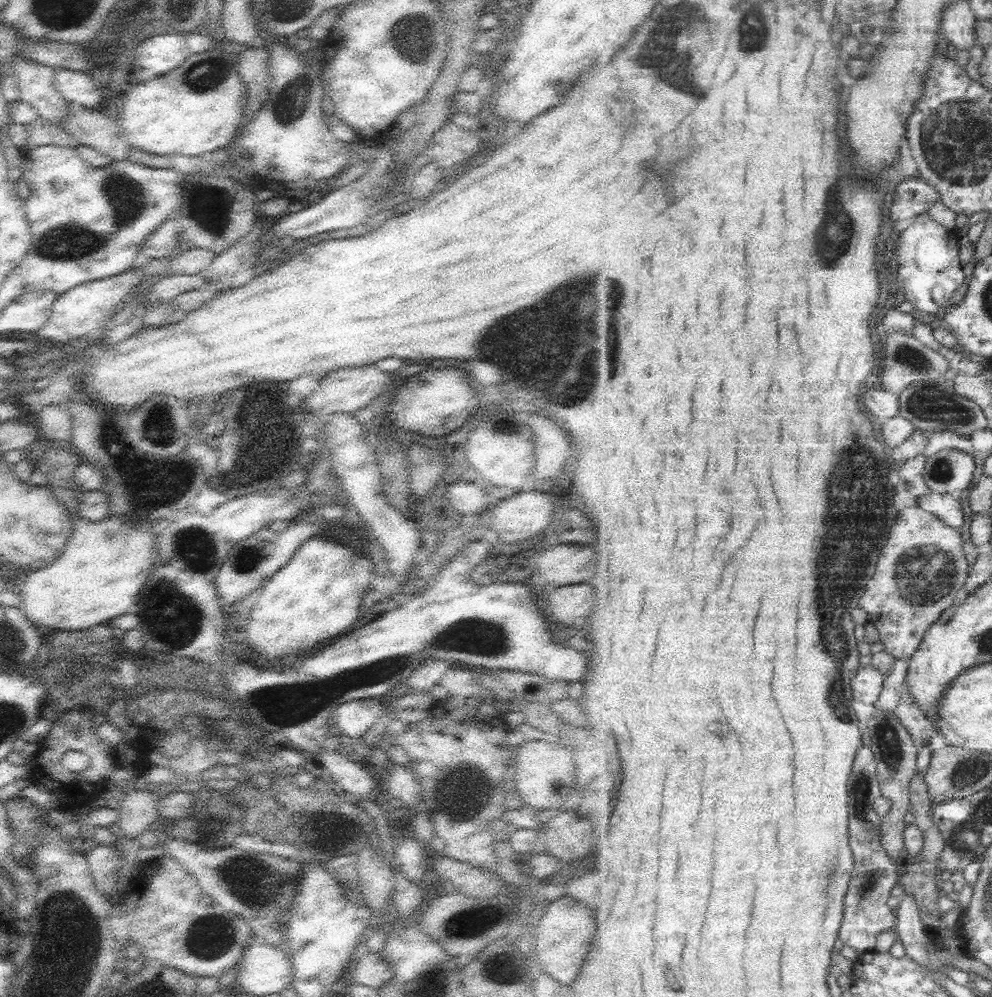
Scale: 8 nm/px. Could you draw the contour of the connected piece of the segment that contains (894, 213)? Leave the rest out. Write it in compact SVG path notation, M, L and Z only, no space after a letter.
M922 177L906 179L897 186L894 199L890 202L888 218L892 216L892 224L900 224L903 219L916 218L928 212L941 194L935 186L932 186Z

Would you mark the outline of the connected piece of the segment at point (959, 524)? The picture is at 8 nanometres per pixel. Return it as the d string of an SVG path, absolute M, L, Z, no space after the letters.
M931 491L930 494L920 497L918 504L922 508L932 511L950 526L962 529L966 522L966 512L962 506L962 499L953 494Z

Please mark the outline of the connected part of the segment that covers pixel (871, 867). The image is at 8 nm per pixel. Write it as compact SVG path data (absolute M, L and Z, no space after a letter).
M863 748L856 758L855 770L851 777L851 847L856 857L856 868L853 874L851 889L847 894L846 913L841 940L859 954L875 950L879 936L895 928L897 911L891 908L888 900L892 890L901 883L905 863L898 862L886 850L883 841L884 817L874 812L874 805L883 795L883 787L878 772L878 762L872 748Z

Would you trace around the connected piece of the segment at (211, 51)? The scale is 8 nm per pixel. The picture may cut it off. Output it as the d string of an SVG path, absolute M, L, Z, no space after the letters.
M230 43L212 44L208 50L190 55L184 64L171 71L172 74L164 74L164 78L154 78L152 82L134 86L126 95L119 115L129 144L152 154L179 153L197 157L224 149L230 144L235 139L247 103L246 85L238 74L238 50L234 48L232 52L232 48L234 44L230 46Z

